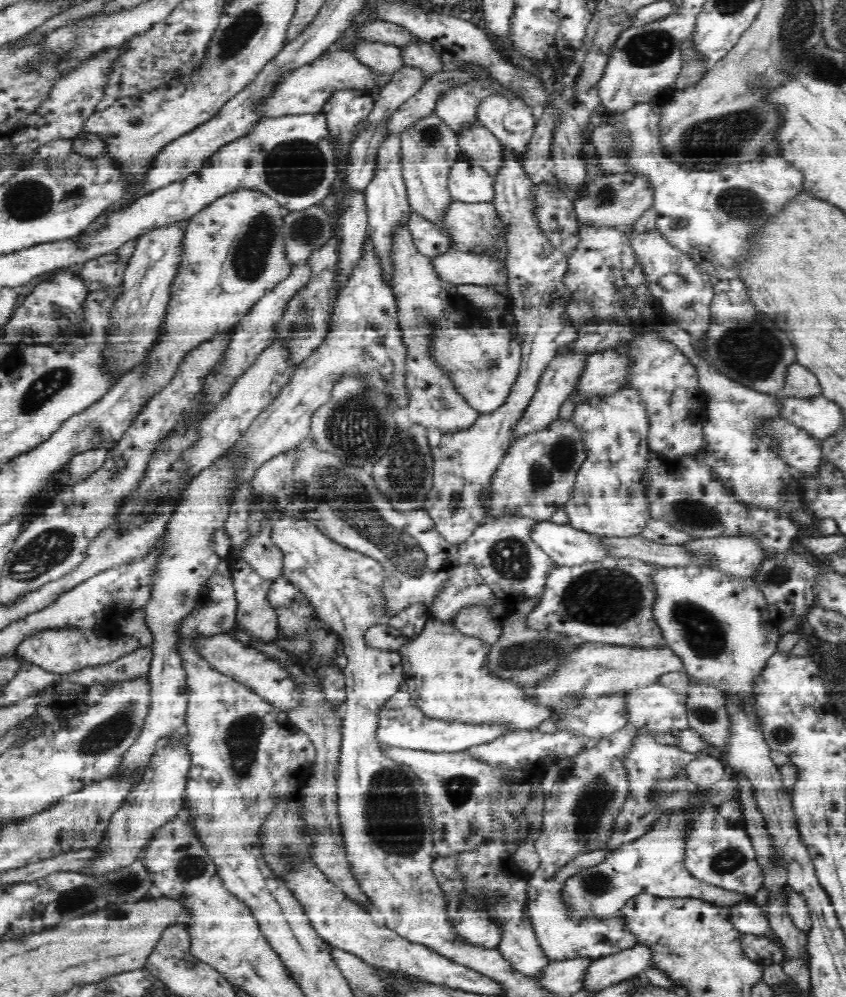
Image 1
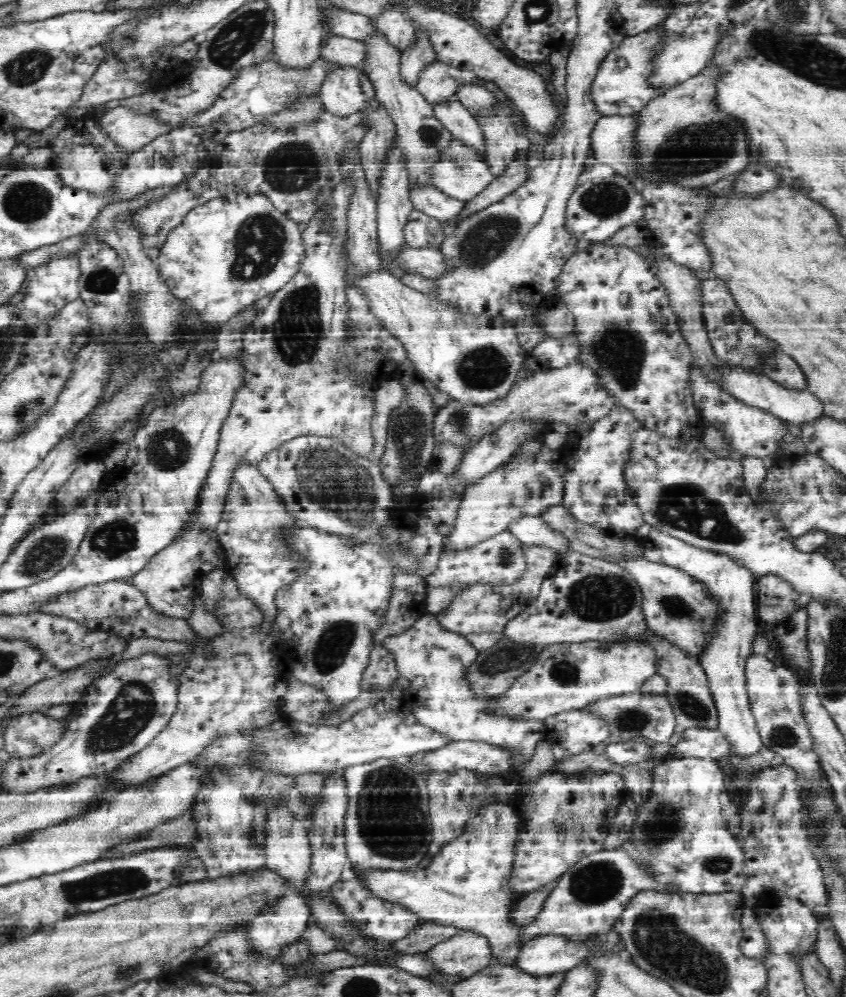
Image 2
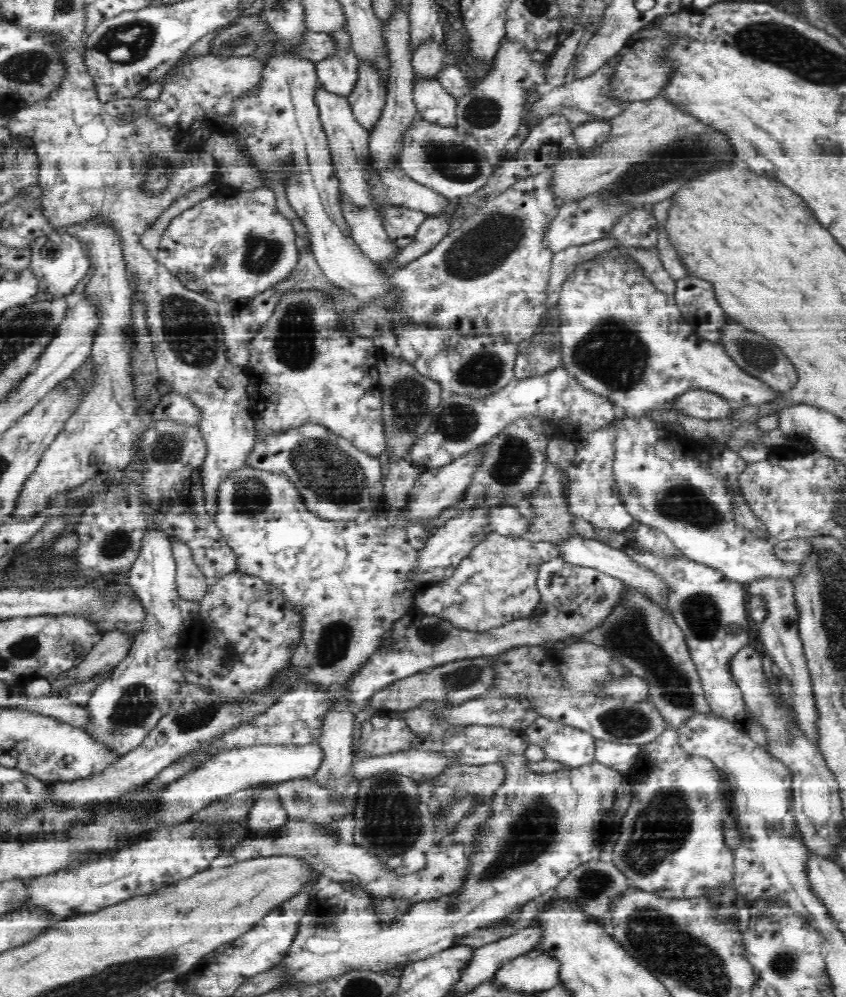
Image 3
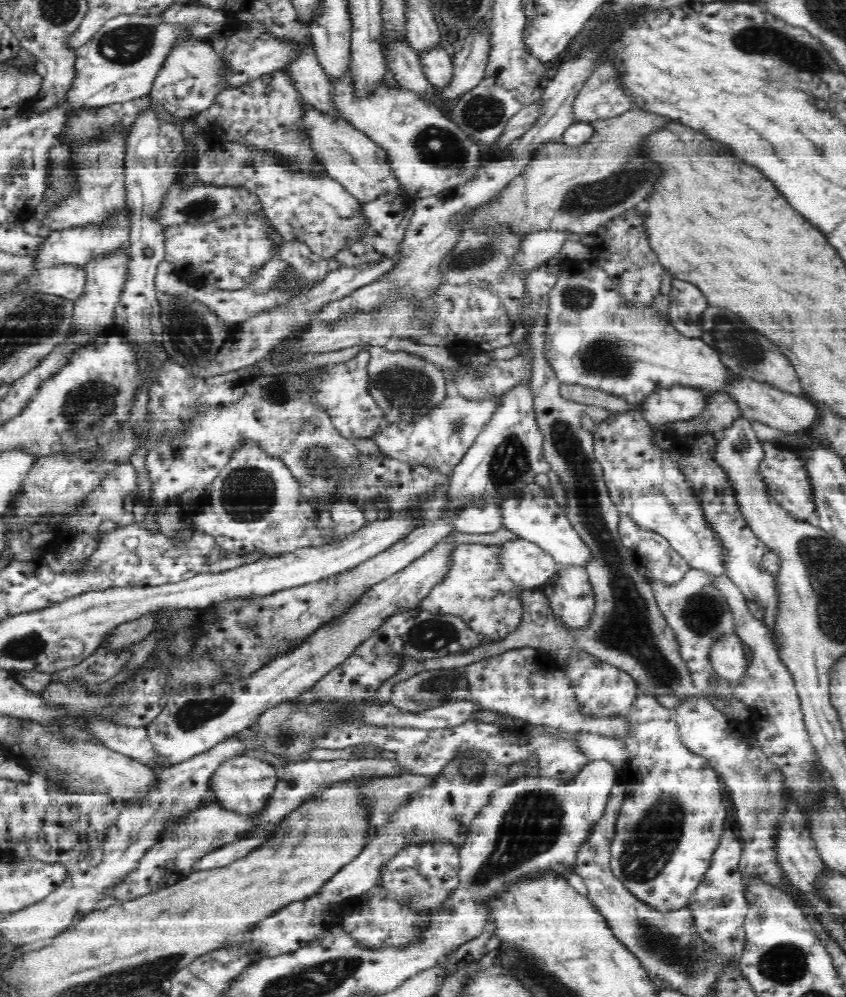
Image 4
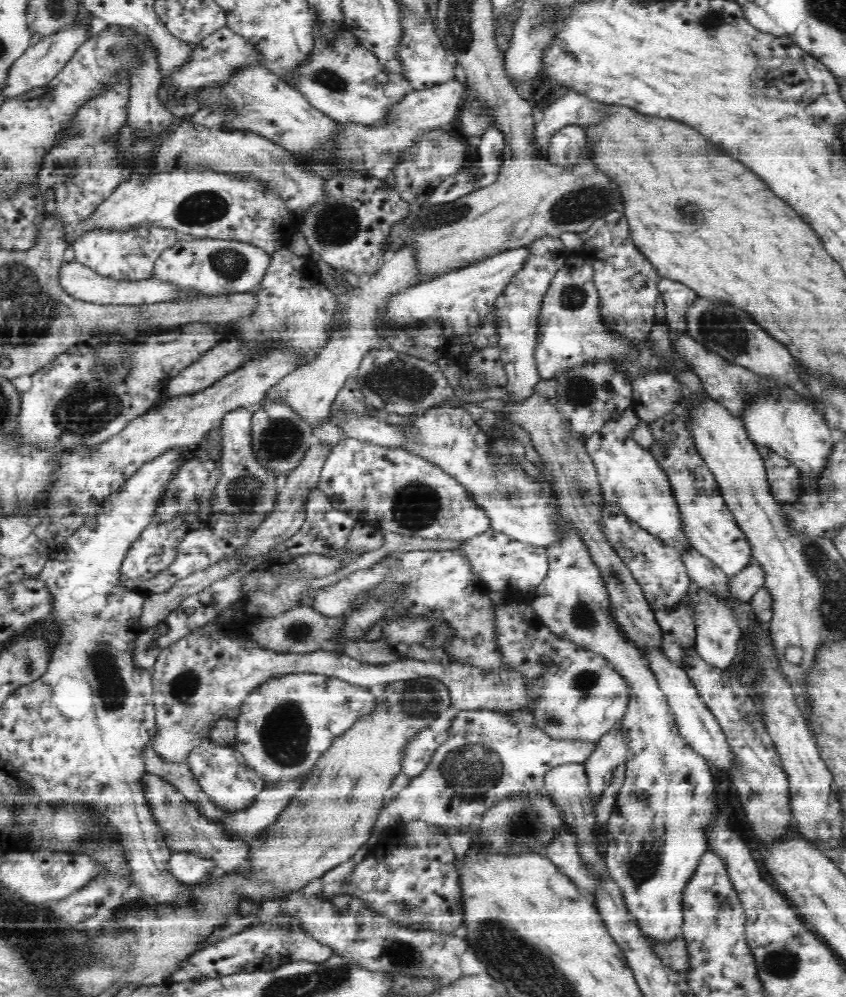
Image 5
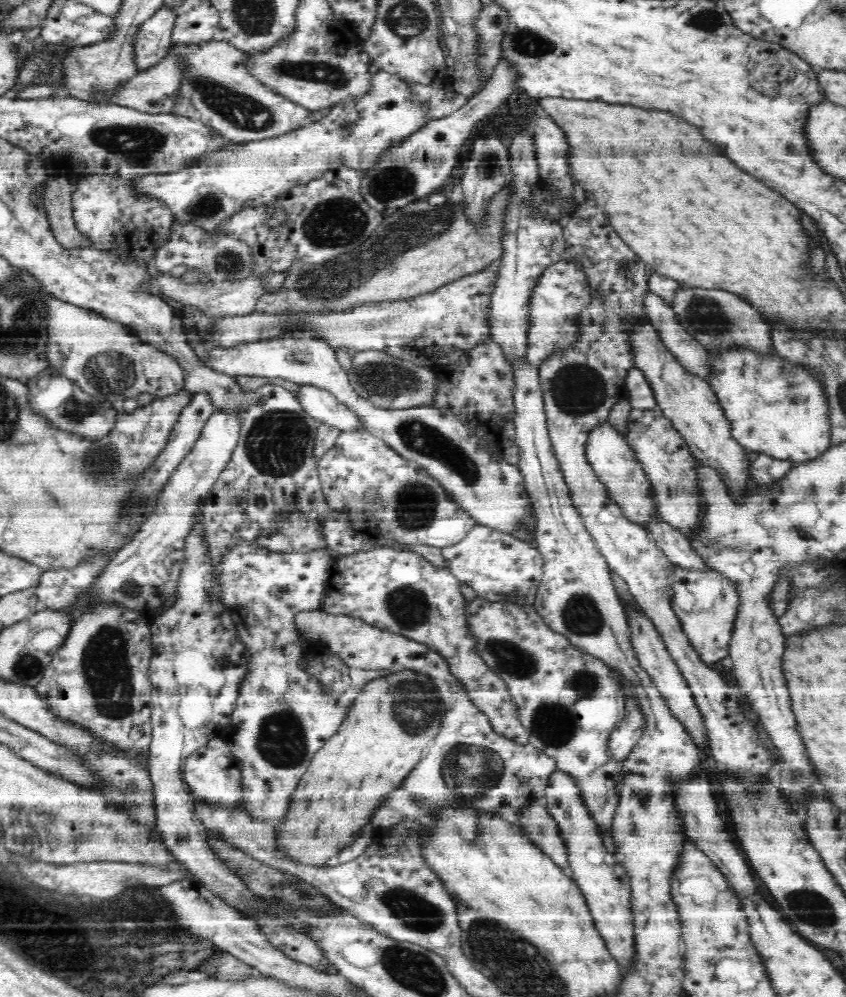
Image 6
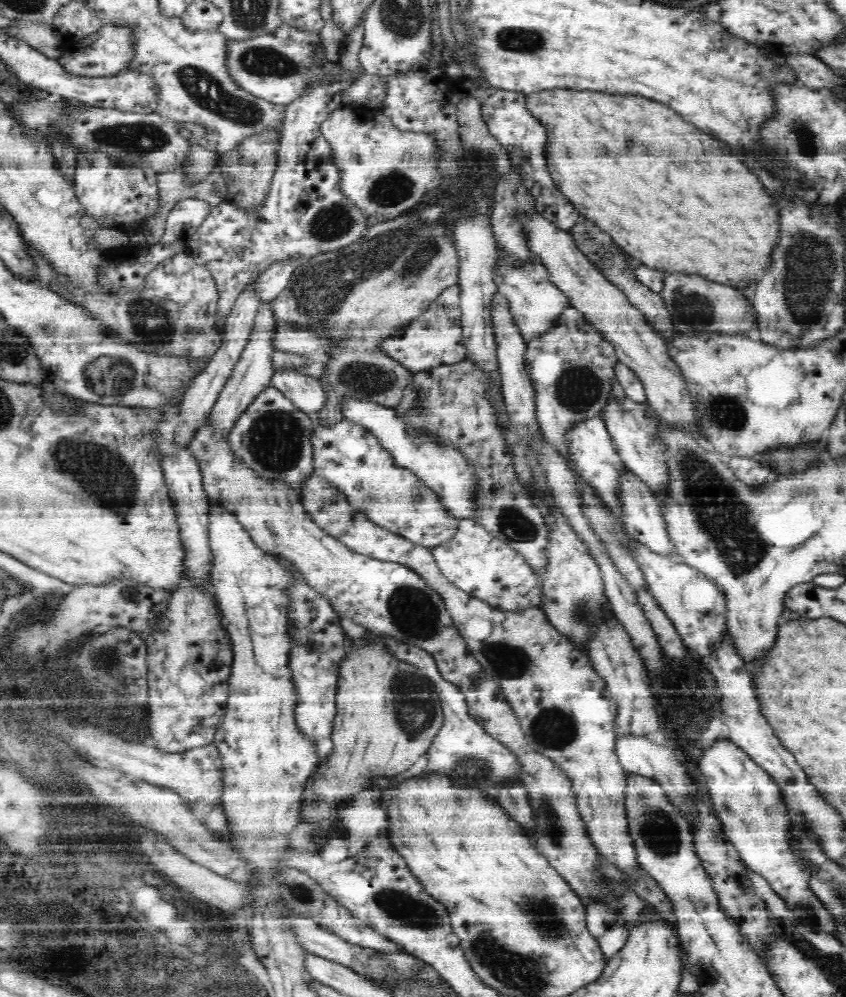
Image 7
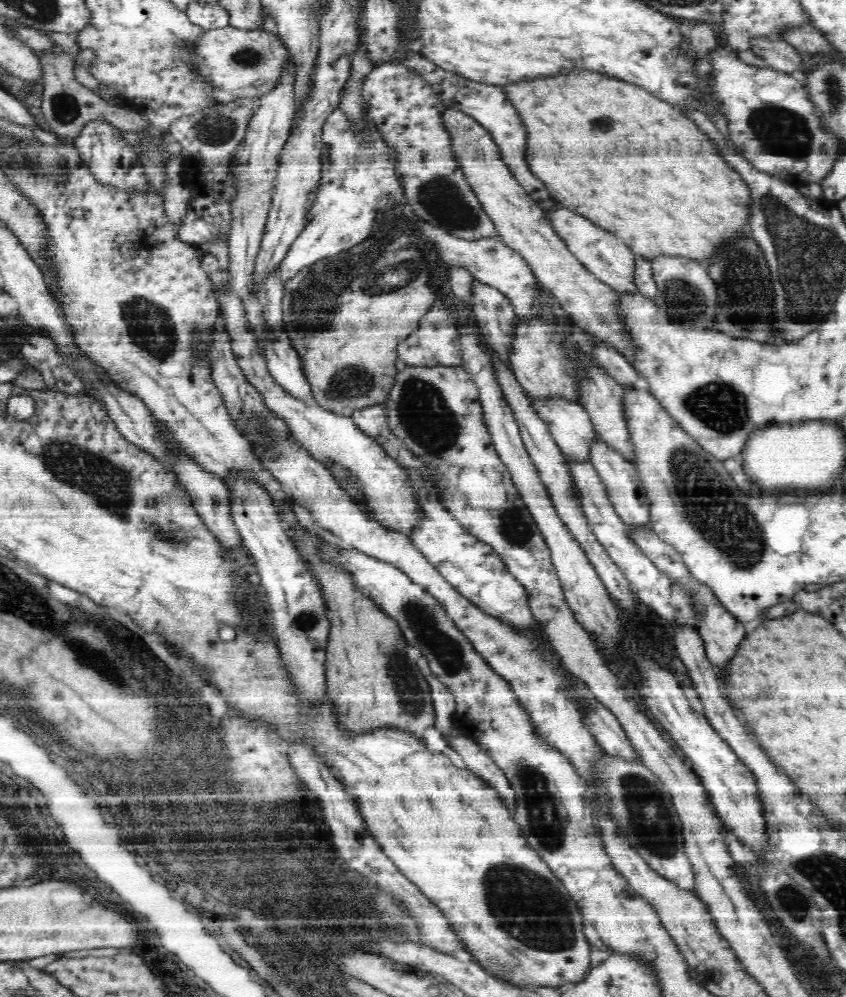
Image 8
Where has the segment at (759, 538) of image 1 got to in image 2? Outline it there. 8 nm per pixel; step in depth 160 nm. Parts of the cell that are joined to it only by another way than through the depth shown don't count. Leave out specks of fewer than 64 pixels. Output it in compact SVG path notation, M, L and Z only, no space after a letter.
M651 527L647 537L643 540L646 551L643 558L654 562L664 562L670 566L677 566L709 583L713 594L721 598L725 605L725 621L720 633L709 644L701 665L708 675L711 692L717 703L719 731L731 751L734 760L754 758L764 743L757 729L757 720L751 709L751 700L746 688L746 663L750 657L751 639L757 626L757 576L741 562L741 558L734 558L733 554L725 551L706 550L690 543L686 543L675 536L661 533L656 527Z

